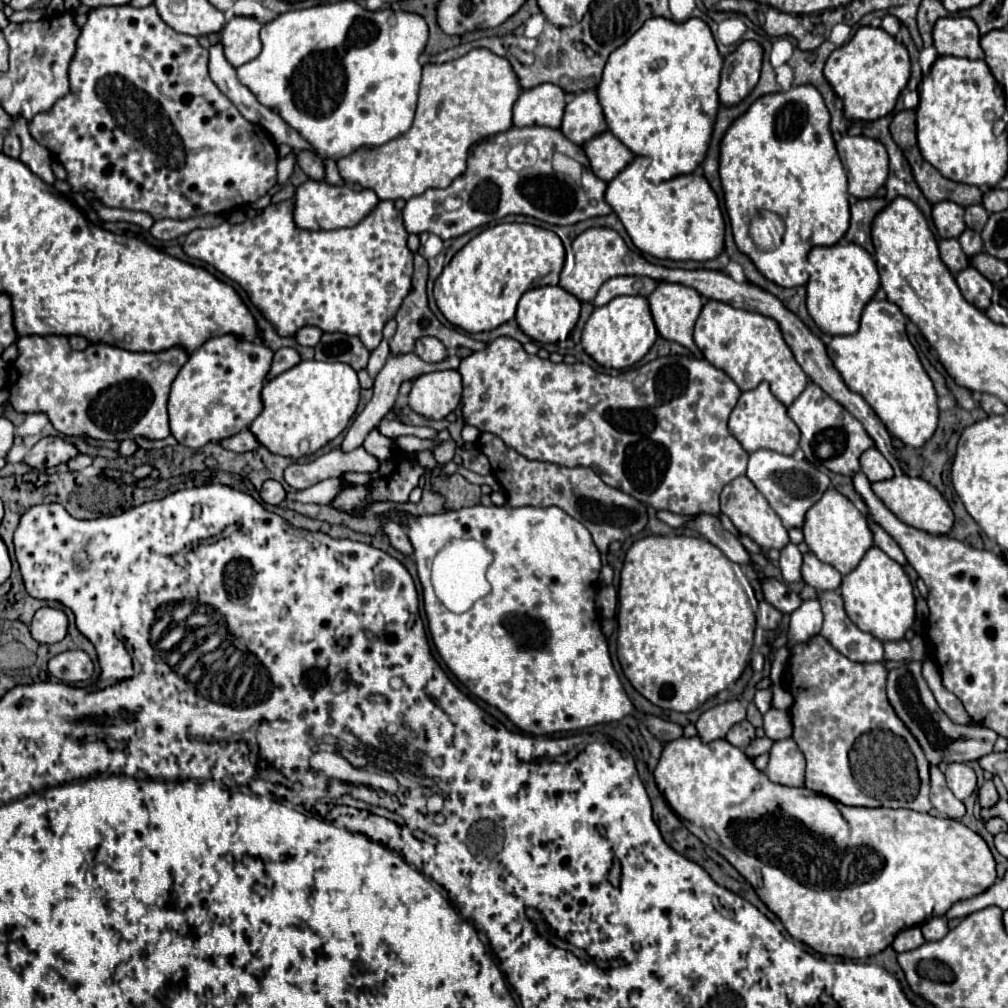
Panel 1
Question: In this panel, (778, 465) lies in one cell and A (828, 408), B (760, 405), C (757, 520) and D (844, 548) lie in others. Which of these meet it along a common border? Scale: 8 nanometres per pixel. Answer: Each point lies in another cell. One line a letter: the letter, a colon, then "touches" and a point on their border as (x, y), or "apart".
A: touches (808, 460)
B: touches (773, 450)
C: touches (766, 501)
D: touches (812, 506)

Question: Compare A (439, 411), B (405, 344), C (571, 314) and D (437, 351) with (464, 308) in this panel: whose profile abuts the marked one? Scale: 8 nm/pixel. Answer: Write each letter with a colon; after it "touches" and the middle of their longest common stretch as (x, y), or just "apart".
A: apart
B: touches (460, 329)
C: touches (528, 290)
D: apart

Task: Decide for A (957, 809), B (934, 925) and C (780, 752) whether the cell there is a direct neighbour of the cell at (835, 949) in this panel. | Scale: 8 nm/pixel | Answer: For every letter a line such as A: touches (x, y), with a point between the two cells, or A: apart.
A: touches (948, 817)
B: touches (932, 917)
C: touches (775, 781)

